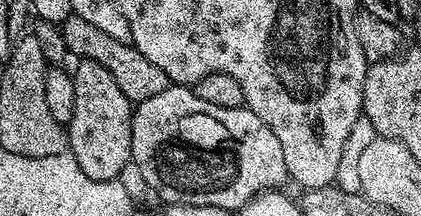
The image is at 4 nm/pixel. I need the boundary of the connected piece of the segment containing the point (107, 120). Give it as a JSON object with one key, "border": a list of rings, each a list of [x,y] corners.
{"border":[[[81,60],[74,69],[74,115],[68,121],[68,149],[82,171],[95,181],[115,181],[132,161],[133,102],[122,95],[114,75],[93,61]]]}

